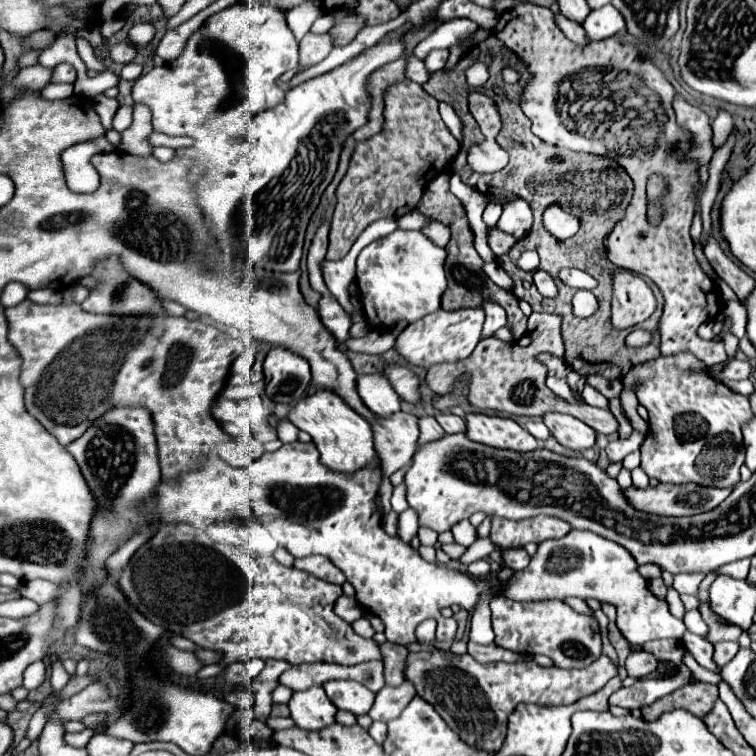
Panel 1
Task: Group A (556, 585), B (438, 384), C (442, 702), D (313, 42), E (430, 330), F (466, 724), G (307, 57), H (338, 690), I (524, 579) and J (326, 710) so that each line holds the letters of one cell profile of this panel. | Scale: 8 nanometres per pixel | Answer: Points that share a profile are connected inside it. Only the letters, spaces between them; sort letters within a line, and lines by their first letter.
A I
B
C F
D G
E
H
J

